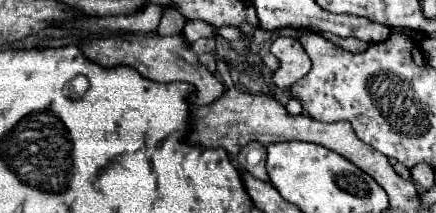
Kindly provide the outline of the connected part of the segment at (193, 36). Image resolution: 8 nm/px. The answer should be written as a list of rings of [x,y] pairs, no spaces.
[[[189,20],[183,30],[187,42],[195,42],[197,38],[215,38],[217,36],[217,26],[203,22],[203,20]]]

